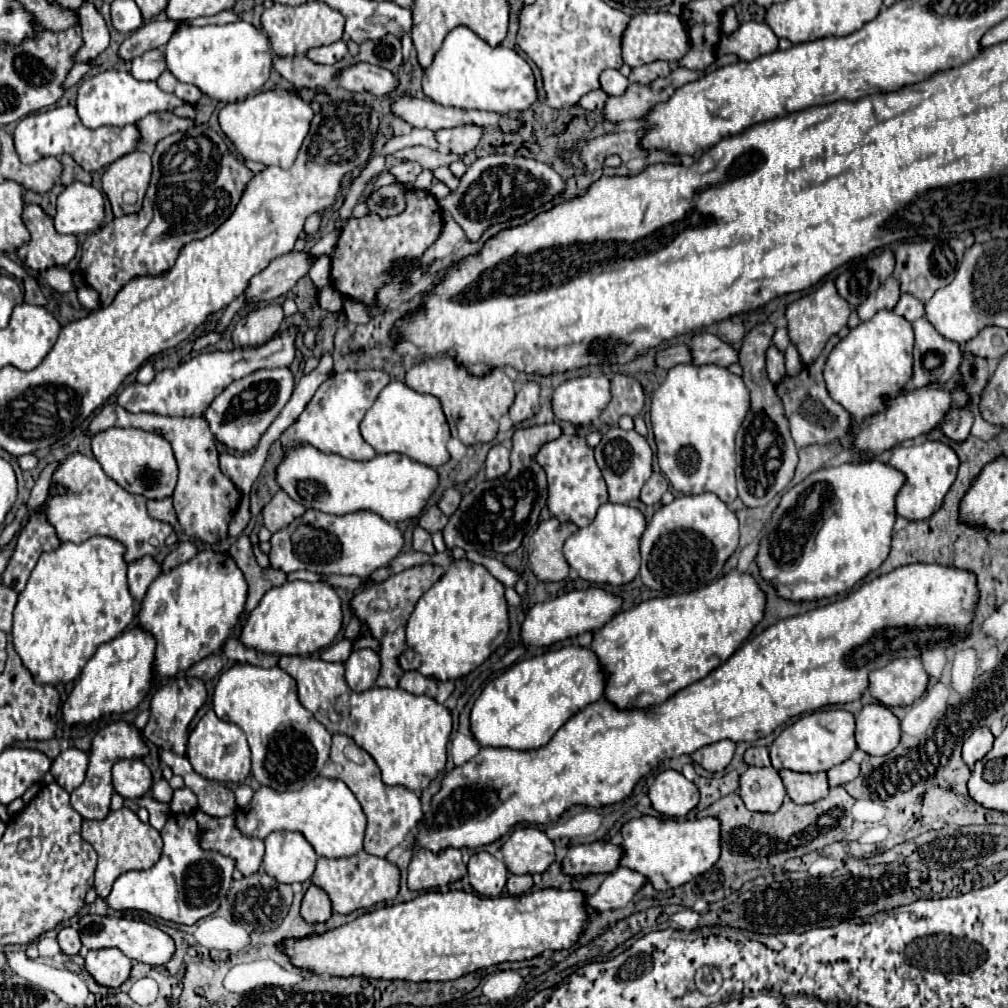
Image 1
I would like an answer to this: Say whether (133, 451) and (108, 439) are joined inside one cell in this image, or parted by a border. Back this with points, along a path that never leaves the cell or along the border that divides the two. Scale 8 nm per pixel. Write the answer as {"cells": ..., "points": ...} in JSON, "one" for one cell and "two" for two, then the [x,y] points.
{"cells":"one","points":[[132,452]]}

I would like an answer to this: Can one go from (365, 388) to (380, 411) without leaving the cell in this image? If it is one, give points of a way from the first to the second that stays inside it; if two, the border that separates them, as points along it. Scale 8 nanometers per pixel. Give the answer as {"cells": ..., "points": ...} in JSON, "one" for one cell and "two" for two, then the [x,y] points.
{"cells":"two","points":[[376,455],[373,447],[365,442],[360,431],[360,425],[367,410],[373,406],[381,390],[392,379]]}

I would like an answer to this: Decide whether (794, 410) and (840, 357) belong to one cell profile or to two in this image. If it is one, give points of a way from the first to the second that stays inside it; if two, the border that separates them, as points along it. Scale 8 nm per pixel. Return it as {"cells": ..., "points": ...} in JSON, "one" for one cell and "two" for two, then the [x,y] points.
{"cells":"two","points":[[839,340],[827,358],[824,379],[831,398],[841,404],[851,414],[853,421]]}

